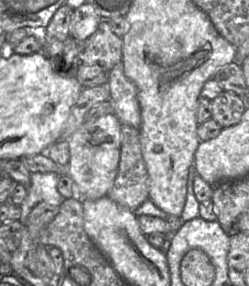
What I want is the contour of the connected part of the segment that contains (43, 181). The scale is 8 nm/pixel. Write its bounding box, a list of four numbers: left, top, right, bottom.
[20,173,65,221]

